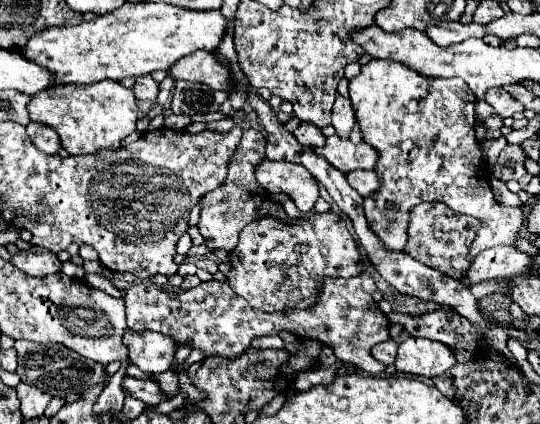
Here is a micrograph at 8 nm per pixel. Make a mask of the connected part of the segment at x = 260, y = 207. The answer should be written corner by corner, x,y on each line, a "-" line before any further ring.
246,129
242,135
242,141
232,157
232,165
228,167
228,177
226,181
214,189
212,193
206,193
200,199
200,221
198,221
198,229
204,237
204,243
208,249
226,249
232,251
238,245
238,233
244,225
248,225
248,221
256,221
264,215
276,217
278,221
284,223
296,223
302,219
290,219
284,211
284,207
270,199
270,195
260,187
260,183
256,181
256,167
266,159
264,153
264,137
260,131
256,129

